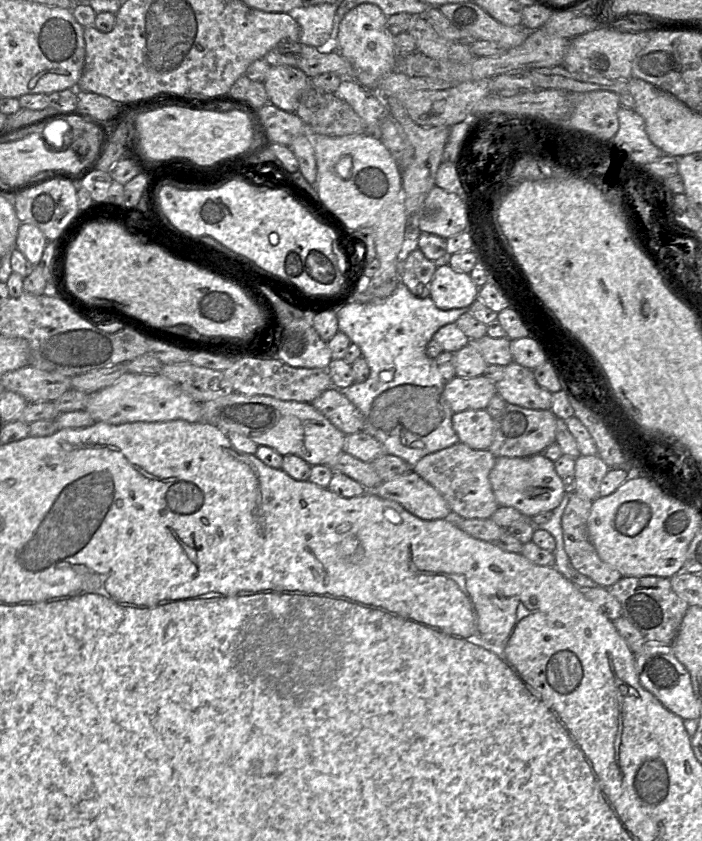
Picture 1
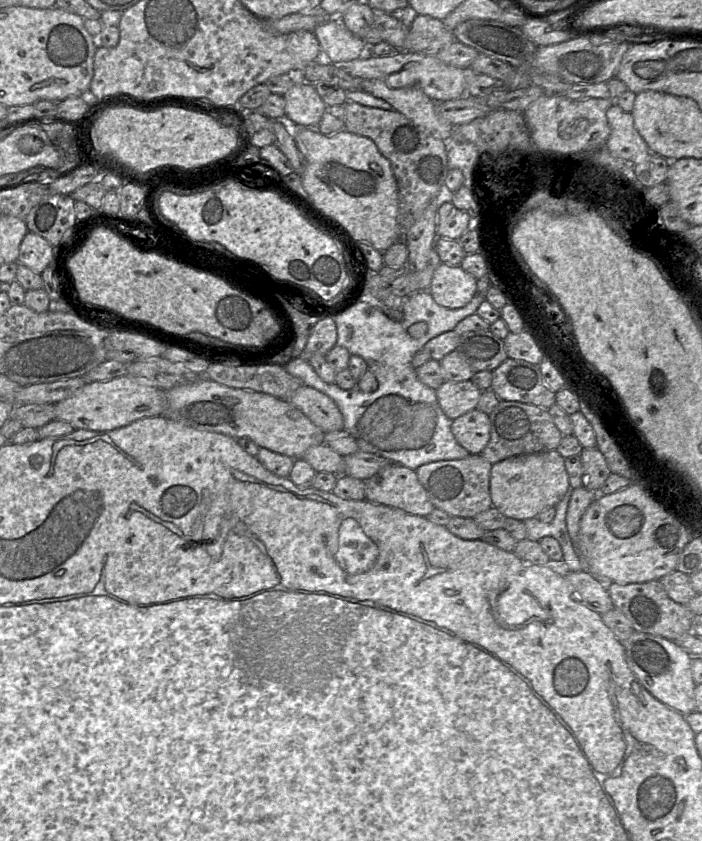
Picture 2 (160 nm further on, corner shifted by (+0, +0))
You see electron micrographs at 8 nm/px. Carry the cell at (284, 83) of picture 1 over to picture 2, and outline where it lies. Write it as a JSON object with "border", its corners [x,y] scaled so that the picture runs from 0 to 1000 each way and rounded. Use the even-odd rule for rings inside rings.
{"border":[[[420,90],[420,99],[403,114],[406,144],[413,150],[452,152],[466,126],[446,100]]]}

